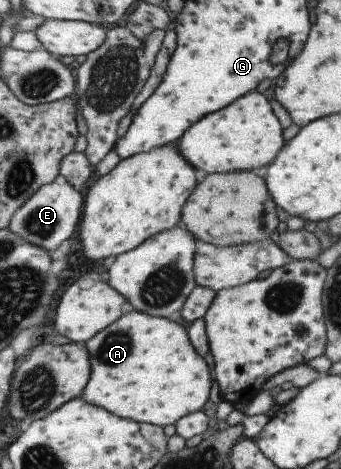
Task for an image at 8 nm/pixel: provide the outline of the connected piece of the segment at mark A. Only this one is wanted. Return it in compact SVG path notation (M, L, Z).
M133 309L100 331L86 345L92 355L93 373L83 397L93 405L133 421L167 427L175 425L186 415L201 411L209 401L214 380L213 364L196 349L189 331L181 323Z

